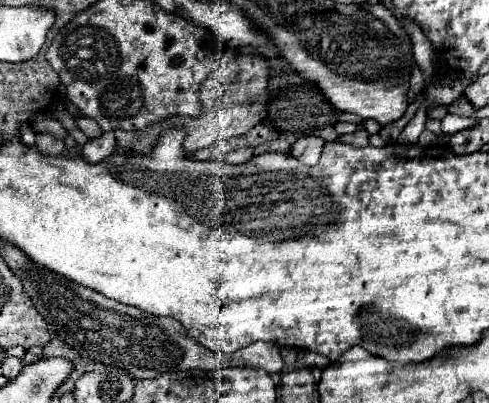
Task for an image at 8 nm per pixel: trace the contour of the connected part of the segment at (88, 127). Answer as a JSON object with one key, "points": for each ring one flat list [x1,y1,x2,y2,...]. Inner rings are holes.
{"points":[[80,117,76,119,76,125,80,127,80,131,86,135,86,137,98,137,98,133,102,133,102,129,98,127,98,123,94,123,94,119,90,117]]}

